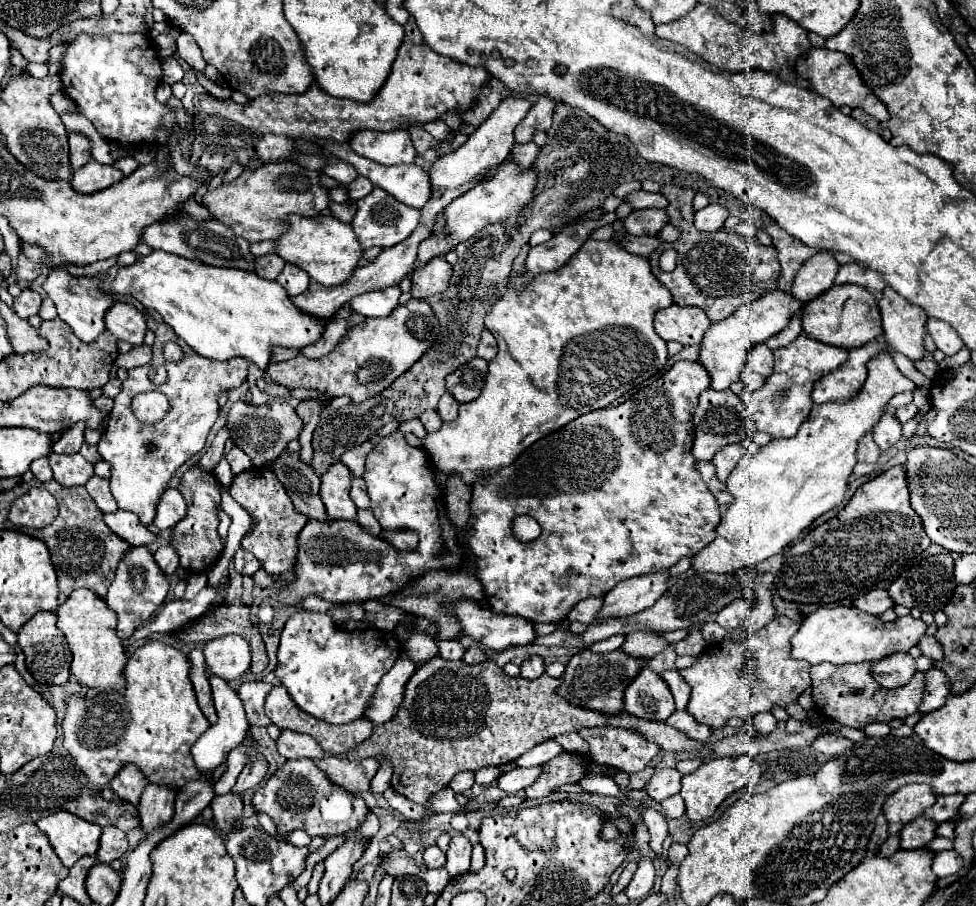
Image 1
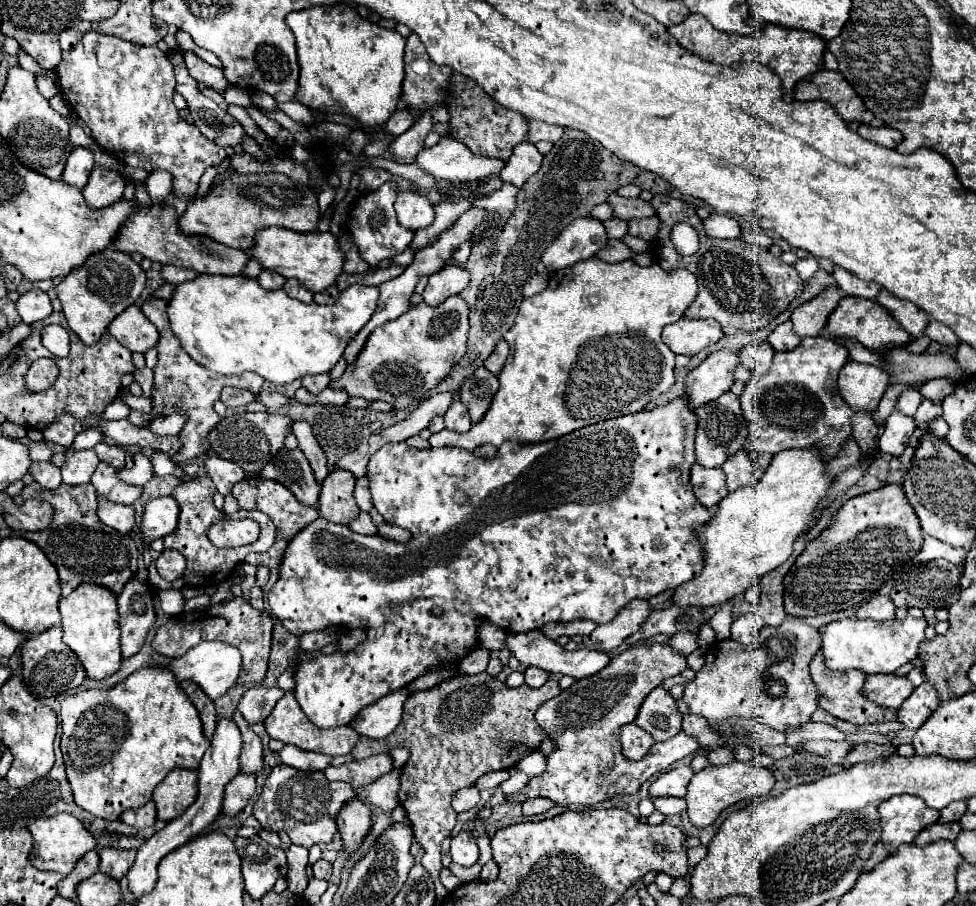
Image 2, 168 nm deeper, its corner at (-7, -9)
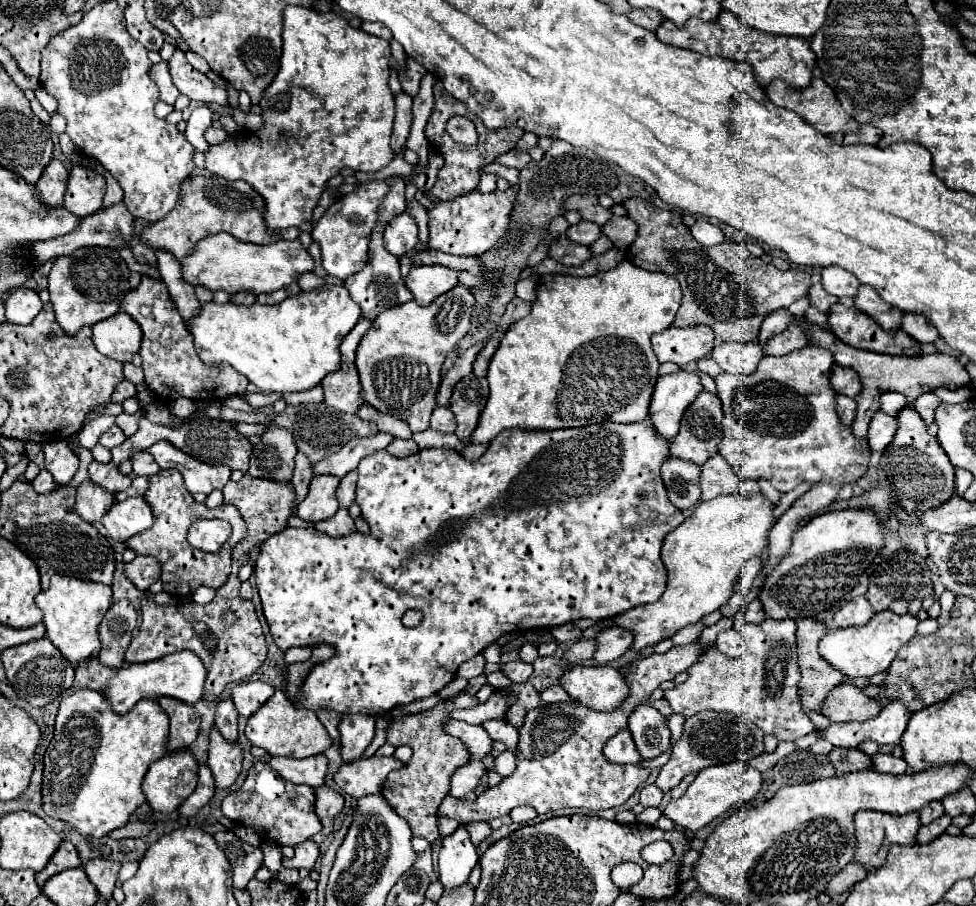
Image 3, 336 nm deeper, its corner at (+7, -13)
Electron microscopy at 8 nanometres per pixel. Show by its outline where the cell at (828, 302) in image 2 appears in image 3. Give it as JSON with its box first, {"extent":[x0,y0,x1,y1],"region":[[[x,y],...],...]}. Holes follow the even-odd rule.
{"extent":[762,322,808,356],"region":[[[790,322],[790,326],[782,334],[774,336],[762,350],[764,350],[764,354],[784,356],[784,354],[790,354],[790,352],[804,348],[804,346],[808,346],[806,330],[798,322]]]}

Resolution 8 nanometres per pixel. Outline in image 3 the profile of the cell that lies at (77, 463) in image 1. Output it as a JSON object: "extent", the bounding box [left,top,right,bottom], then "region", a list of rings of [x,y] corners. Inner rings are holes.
{"extent":[42,442,78,486],"region":[[[48,442],[42,446],[42,450],[46,456],[46,470],[54,476],[54,482],[60,486],[70,484],[78,472],[78,456],[70,450],[68,442]]]}

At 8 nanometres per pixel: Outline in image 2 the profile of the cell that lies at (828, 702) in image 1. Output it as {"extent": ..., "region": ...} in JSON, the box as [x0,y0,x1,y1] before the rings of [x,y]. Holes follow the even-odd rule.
{"extent":[810,650,896,726],"region":[[[818,650],[818,654],[814,656],[814,660],[810,664],[810,674],[812,674],[812,680],[814,680],[816,690],[818,690],[818,706],[824,708],[828,714],[832,714],[832,716],[836,716],[840,720],[852,722],[856,726],[860,726],[860,724],[872,724],[872,722],[890,722],[890,720],[894,720],[896,710],[888,710],[888,708],[876,706],[876,704],[868,702],[862,696],[862,684],[864,684],[864,678],[866,678],[864,672],[860,672],[860,670],[846,670],[846,672],[830,670],[830,668],[824,666],[822,650]]]}

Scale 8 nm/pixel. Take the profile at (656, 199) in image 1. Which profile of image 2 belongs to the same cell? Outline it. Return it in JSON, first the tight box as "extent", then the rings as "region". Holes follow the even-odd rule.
{"extent":[608,194,654,220],"region":[[[610,194],[608,200],[610,208],[614,210],[614,216],[620,220],[632,220],[632,218],[648,218],[654,216],[652,206],[640,198],[622,198],[618,194]]]}

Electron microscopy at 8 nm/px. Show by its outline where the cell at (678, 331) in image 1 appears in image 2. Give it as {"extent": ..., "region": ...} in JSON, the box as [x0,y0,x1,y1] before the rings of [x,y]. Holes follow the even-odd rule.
{"extent":[662,318,722,356],"region":[[[680,318],[678,322],[662,330],[662,342],[674,352],[684,356],[694,356],[706,346],[716,344],[722,338],[722,328],[716,320],[688,320]]]}

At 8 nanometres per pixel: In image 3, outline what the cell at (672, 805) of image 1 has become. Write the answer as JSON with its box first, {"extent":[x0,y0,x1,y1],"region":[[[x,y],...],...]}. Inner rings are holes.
{"extent":[632,784,662,816],"region":[[[650,784],[650,786],[640,790],[640,802],[634,806],[632,811],[637,816],[640,812],[644,812],[646,808],[650,808],[650,806],[658,808],[660,802],[662,802],[662,792],[654,784]]]}

